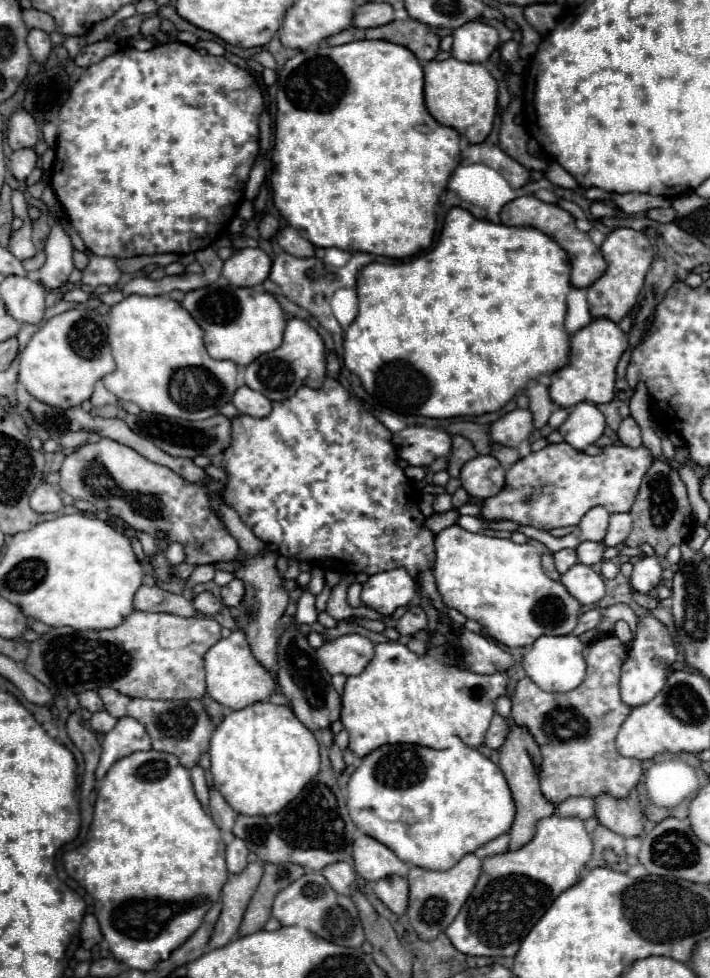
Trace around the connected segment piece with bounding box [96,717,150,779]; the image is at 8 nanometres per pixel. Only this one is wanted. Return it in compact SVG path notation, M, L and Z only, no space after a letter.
M122 717L118 719L116 727L102 739L102 755L96 767L96 779L102 779L118 759L128 757L136 751L150 751L150 735L140 721Z

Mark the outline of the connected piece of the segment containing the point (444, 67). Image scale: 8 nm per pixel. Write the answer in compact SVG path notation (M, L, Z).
M450 57L446 61L430 61L424 67L424 75L424 97L430 115L438 123L456 129L468 139L468 143L482 143L492 131L492 123L498 109L498 83L488 73L488 69L480 63L464 63Z

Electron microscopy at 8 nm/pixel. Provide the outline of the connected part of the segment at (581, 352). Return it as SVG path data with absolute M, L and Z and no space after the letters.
M594 319L590 325L582 327L570 339L570 359L568 363L554 371L550 383L550 397L558 407L572 407L582 401L590 403L610 403L614 397L614 381L616 381L616 365L620 355L628 349L626 333L608 319Z

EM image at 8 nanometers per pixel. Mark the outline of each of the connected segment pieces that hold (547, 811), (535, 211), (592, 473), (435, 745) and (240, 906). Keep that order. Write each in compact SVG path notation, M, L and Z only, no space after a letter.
M510 723L508 725L508 739L498 749L498 755L500 755L502 773L506 775L506 781L508 781L510 791L512 791L512 797L516 801L516 819L514 819L512 829L510 829L508 835L510 835L510 849L518 849L518 847L526 845L534 837L536 823L540 819L554 815L556 805L550 803L550 801L546 801L546 797L540 791L538 771L540 771L542 757L540 757L540 749L538 749L534 737L530 735L530 731L526 727L520 727L516 723Z
M526 195L526 197L518 197L510 203L506 203L500 211L500 219L504 225L516 225L516 227L534 227L534 229L540 229L544 235L548 235L550 239L554 239L570 257L570 263L572 263L572 275L570 275L570 283L578 289L584 289L584 287L590 287L594 281L598 281L598 277L602 277L602 273L606 271L606 261L600 253L600 249L590 241L588 233L582 233L576 229L574 225L574 217L560 209L558 205L550 205L550 203L544 203L532 195Z
M568 443L548 445L516 461L506 471L504 489L484 501L482 515L486 519L510 519L550 531L554 527L578 525L584 513L598 505L608 513L628 513L650 465L652 455L646 447L630 449L624 445L606 445L592 457L576 451Z
M380 643L374 647L374 657L366 665L366 669L356 675L348 677L342 693L342 715L340 721L350 735L348 749L358 757L366 757L378 749L378 745L396 745L396 743L414 743L432 749L444 749L448 737L460 737L468 747L480 747L484 743L484 733L490 725L494 715L494 699L506 695L508 689L508 675L506 673L492 673L492 675L478 675L458 665L446 665L442 649L428 649L424 657L412 653L402 643Z
M248 863L248 867L238 873L238 875L230 875L228 881L222 887L222 913L216 921L216 929L212 933L212 939L208 943L210 949L228 945L232 941L232 937L238 933L238 927L242 923L246 905L258 885L262 877L262 865L256 863Z

